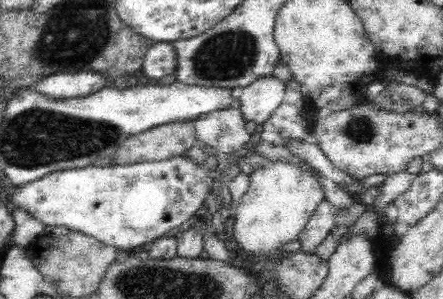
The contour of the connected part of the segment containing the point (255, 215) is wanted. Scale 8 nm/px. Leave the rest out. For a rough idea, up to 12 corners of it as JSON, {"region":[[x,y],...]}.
{"region":[[258,162],[234,208],[234,240],[278,252],[326,200],[296,162]]}

